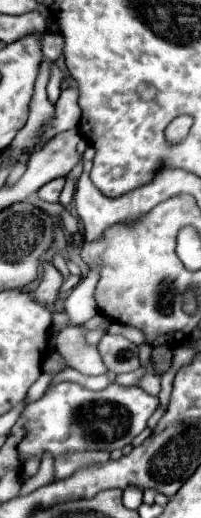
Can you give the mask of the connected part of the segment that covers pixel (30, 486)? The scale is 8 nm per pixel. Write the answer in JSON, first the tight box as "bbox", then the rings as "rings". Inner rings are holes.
{"bbox":[22,454,56,494],"rings":[[[44,454],[38,474],[36,474],[34,478],[26,480],[26,484],[22,486],[22,494],[30,494],[32,490],[36,490],[36,488],[40,488],[40,486],[46,486],[46,484],[50,484],[50,482],[54,482],[54,480],[56,480],[56,478],[54,478],[54,460],[52,460],[50,454]]]}

